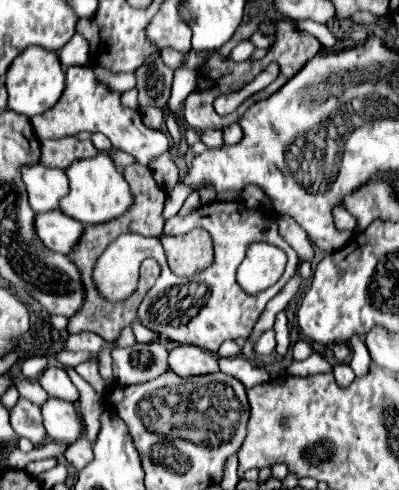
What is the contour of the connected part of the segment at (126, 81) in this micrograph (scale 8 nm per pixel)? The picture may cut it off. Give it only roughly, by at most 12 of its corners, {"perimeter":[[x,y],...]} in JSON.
{"perimeter":[[86,66],[99,82],[124,92],[136,86],[133,73],[112,73],[100,66]]}

